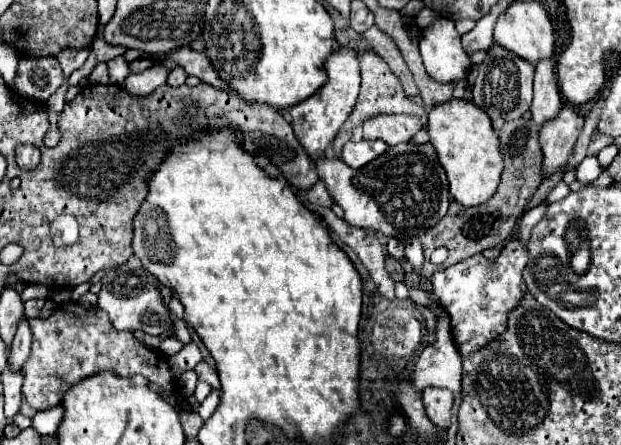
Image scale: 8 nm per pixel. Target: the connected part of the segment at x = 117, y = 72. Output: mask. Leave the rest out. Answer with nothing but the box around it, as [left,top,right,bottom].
[107,56,129,84]

